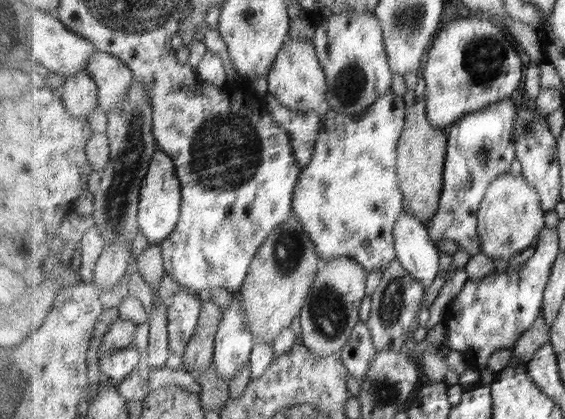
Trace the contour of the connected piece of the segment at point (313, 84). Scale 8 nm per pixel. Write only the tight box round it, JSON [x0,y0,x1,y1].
[267,38,329,112]

